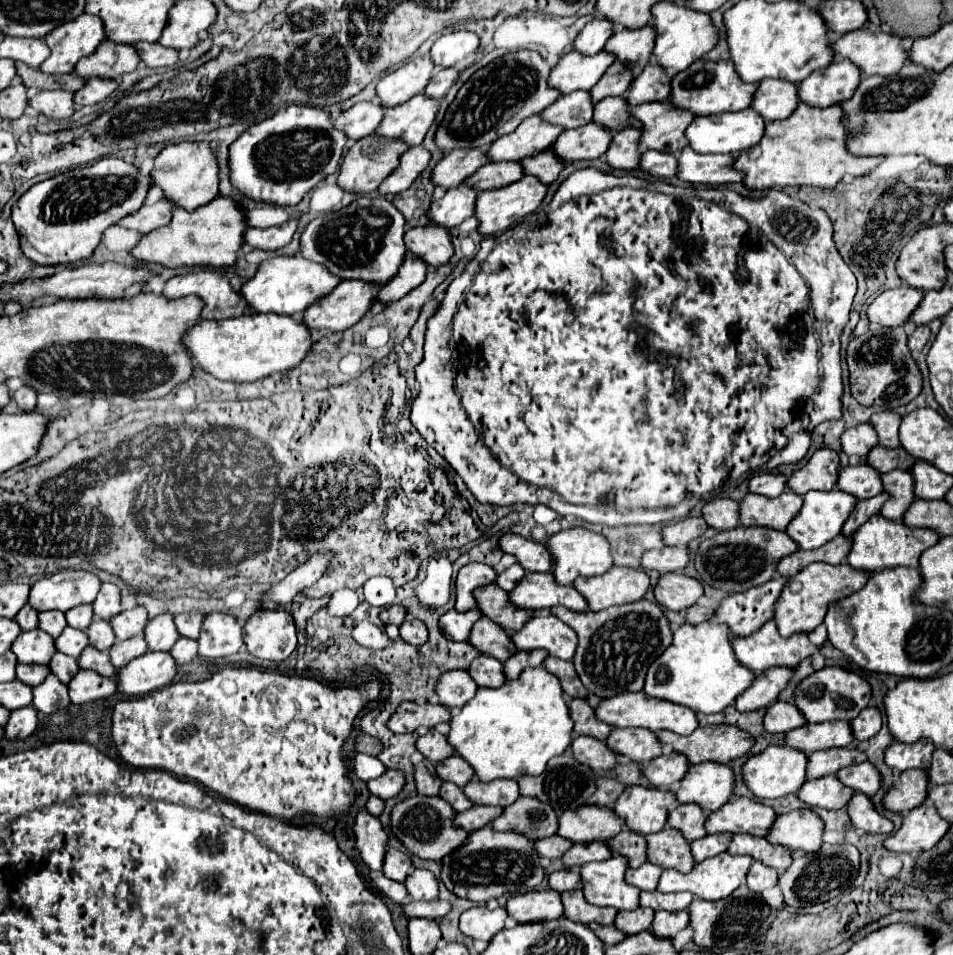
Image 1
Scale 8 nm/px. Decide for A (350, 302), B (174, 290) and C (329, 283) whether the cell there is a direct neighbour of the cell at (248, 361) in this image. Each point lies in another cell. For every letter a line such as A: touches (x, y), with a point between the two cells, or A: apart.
A: touches (306, 324)
B: touches (225, 318)
C: touches (273, 312)

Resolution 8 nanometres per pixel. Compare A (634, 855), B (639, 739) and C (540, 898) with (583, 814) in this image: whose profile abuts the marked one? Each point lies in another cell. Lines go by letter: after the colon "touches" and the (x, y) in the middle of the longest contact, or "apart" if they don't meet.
A: touches (616, 834)
B: apart
C: apart

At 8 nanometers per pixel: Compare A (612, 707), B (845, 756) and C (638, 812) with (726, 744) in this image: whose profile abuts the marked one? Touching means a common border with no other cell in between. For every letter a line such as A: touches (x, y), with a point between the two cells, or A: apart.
A: touches (677, 732)
B: apart
C: apart

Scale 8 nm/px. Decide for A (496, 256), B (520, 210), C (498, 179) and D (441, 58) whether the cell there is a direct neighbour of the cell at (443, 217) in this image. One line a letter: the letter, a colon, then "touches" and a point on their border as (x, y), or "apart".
A: apart
B: touches (475, 203)
C: touches (471, 187)
D: apart

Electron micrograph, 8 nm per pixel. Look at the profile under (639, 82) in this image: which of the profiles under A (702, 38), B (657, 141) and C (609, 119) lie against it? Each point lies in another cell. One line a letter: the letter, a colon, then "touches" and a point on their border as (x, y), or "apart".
A: touches (665, 69)
B: touches (649, 102)
C: touches (628, 101)

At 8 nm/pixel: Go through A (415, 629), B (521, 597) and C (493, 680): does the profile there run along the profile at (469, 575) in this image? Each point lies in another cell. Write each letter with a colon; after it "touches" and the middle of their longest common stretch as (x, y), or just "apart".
A: apart
B: apart
C: apart

